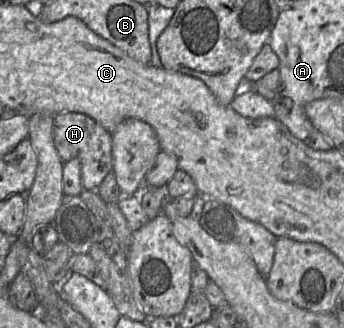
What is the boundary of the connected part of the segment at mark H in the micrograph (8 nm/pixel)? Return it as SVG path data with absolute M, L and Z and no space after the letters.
M64 112L54 116L53 140L63 163L79 159L83 189L97 191L106 175L113 170L111 133L85 114Z

